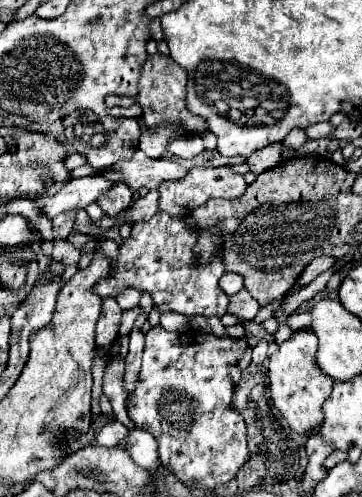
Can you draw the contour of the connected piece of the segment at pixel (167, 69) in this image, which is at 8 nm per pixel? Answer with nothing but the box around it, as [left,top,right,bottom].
[138,53,186,127]

